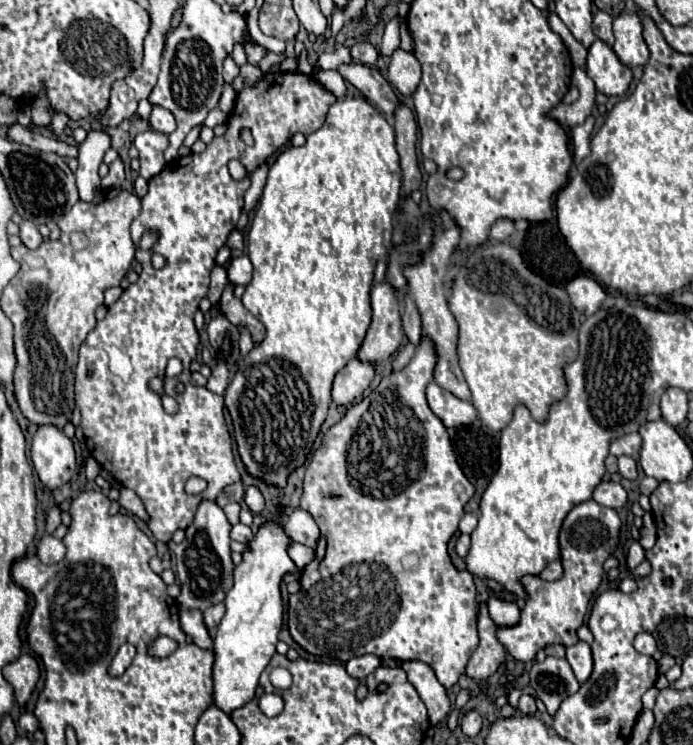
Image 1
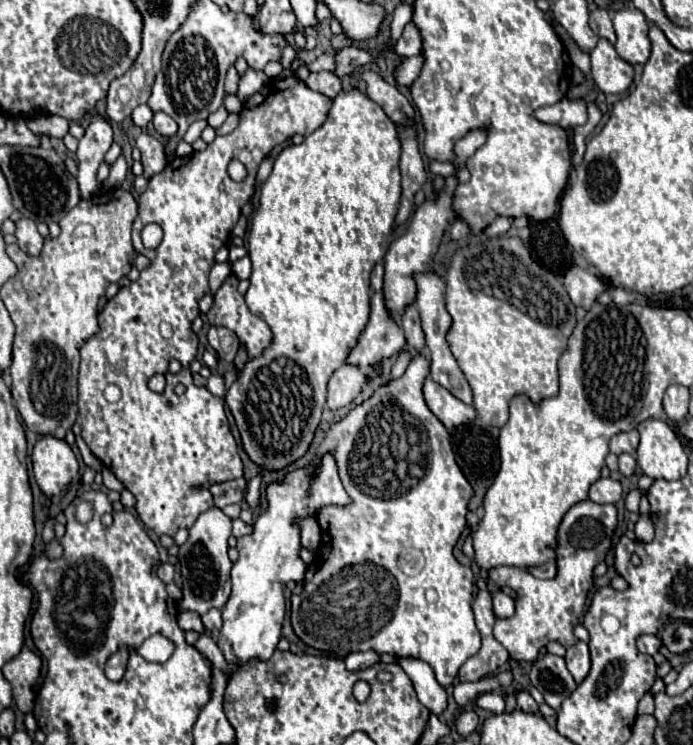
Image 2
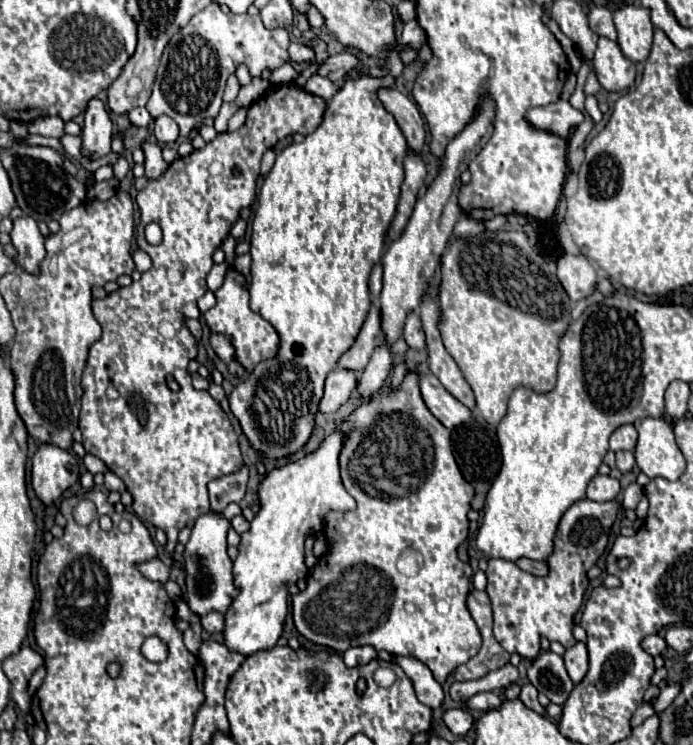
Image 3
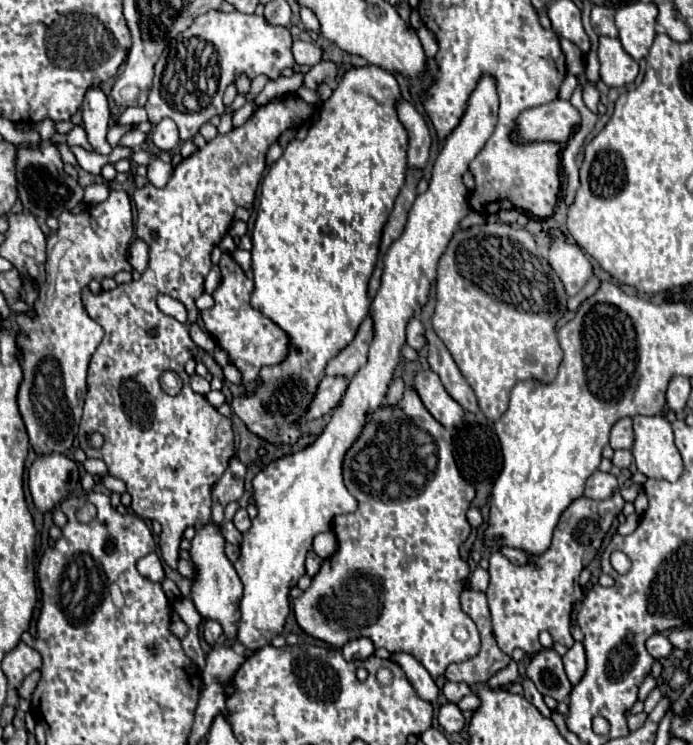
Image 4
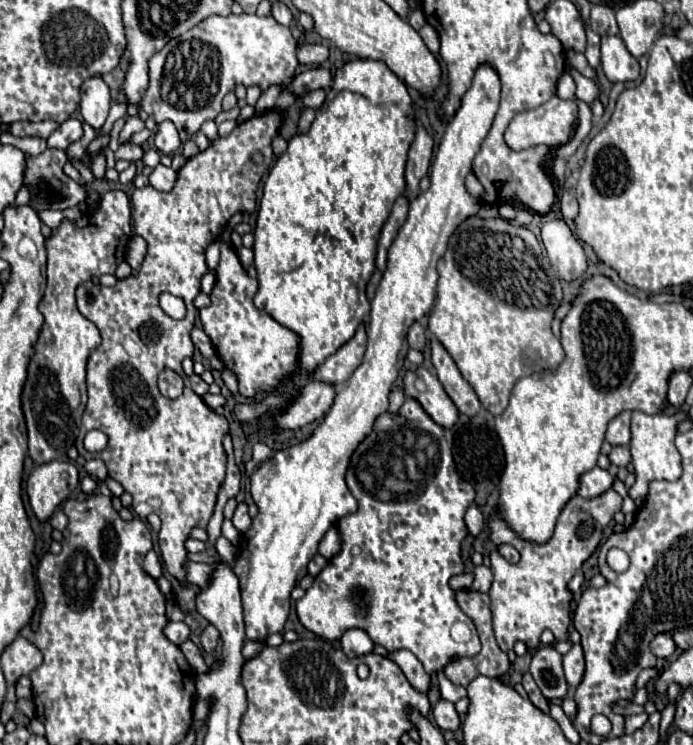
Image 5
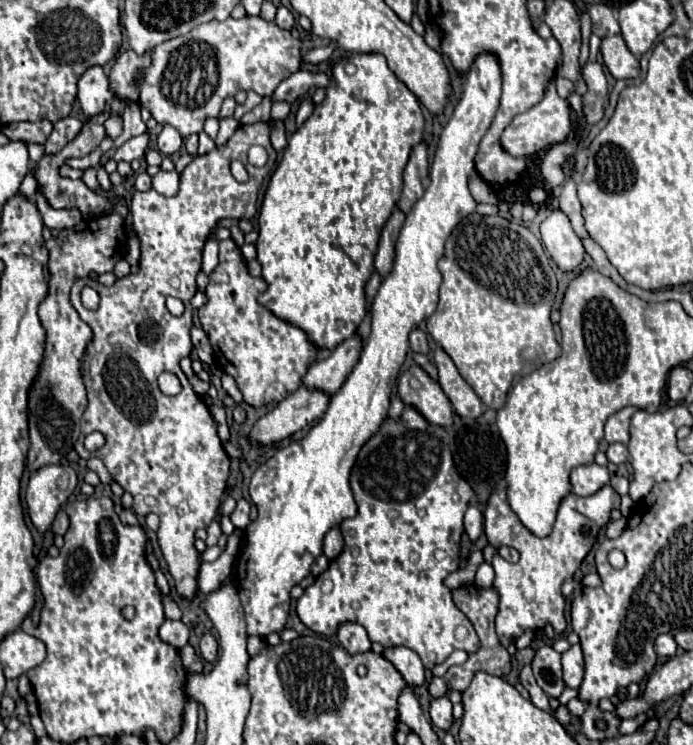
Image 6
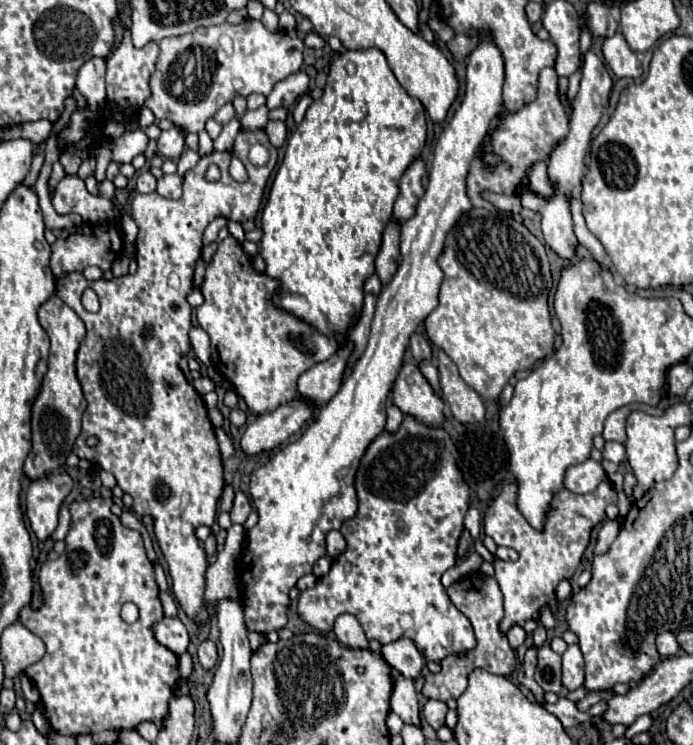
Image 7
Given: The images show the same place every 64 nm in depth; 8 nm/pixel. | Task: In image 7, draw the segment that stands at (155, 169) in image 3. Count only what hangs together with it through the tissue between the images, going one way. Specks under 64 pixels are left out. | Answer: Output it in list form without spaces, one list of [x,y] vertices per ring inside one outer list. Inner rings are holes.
[[[164,174],[160,180],[158,180],[158,188],[156,192],[164,198],[178,198],[182,196],[182,178],[178,174]]]

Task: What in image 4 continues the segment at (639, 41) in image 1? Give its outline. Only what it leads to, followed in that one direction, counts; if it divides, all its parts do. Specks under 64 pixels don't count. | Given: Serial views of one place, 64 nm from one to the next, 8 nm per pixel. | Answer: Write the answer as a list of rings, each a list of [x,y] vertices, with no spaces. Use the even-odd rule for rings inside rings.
[[[634,2],[616,12],[618,38],[634,60],[648,54],[656,36],[656,16],[658,6],[652,2]]]

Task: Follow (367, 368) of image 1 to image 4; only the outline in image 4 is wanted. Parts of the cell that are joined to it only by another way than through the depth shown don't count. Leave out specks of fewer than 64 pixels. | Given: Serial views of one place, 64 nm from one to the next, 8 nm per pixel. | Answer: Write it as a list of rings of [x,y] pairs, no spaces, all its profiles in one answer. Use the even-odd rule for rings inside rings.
[[[324,376],[318,382],[318,392],[314,394],[314,400],[310,402],[310,408],[306,410],[306,416],[302,416],[302,420],[298,422],[310,422],[314,418],[320,418],[328,412],[334,410],[334,406],[338,404],[338,400],[342,398],[346,390],[346,380],[340,376]]]

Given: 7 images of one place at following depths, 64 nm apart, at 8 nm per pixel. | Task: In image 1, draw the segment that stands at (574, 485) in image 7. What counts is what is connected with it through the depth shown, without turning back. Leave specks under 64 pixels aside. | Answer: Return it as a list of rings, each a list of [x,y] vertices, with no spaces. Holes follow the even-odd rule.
[[[600,482],[594,488],[592,498],[600,504],[600,506],[608,506],[608,508],[620,508],[626,504],[626,490],[616,484],[616,482]]]

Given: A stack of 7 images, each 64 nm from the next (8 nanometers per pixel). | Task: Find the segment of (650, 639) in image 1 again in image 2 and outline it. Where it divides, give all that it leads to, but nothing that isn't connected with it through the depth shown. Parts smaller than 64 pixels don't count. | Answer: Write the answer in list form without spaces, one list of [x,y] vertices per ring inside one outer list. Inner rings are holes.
[[[640,636],[638,638],[638,650],[644,654],[654,656],[660,648],[662,648],[662,640],[658,640],[656,636]]]

